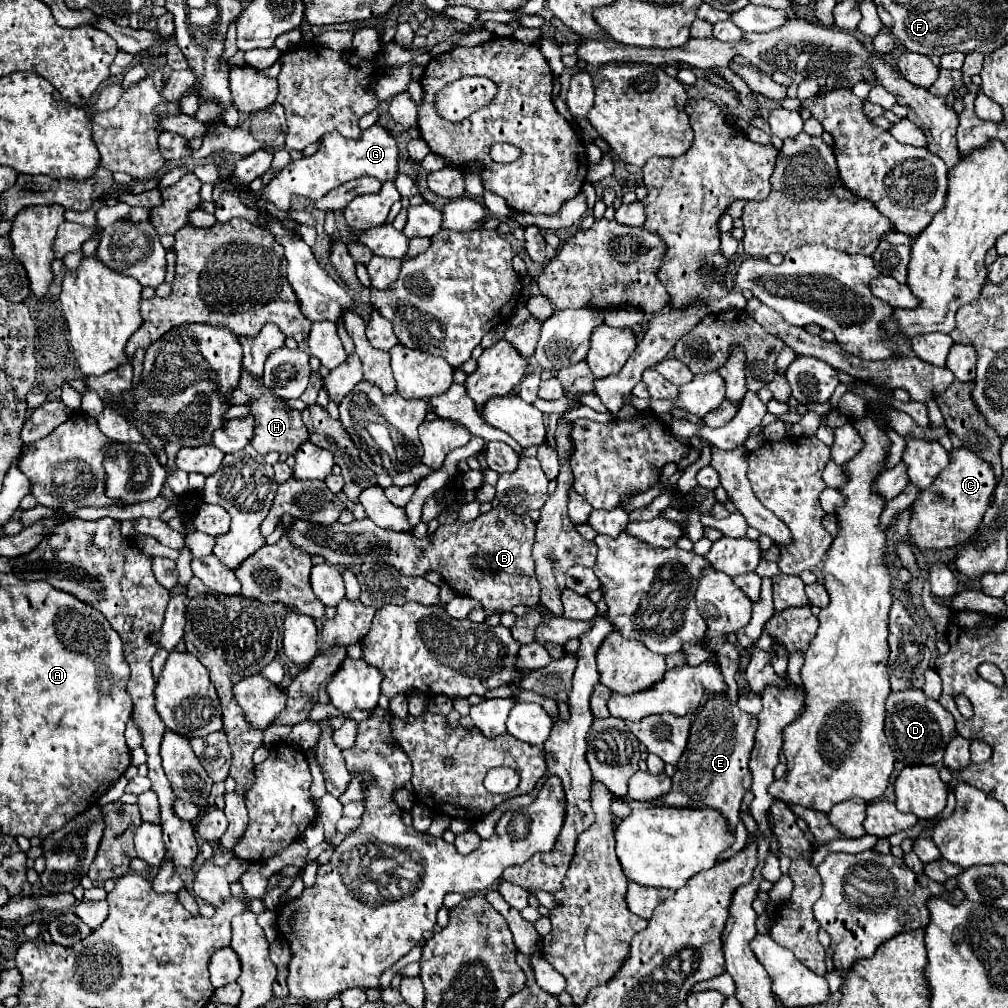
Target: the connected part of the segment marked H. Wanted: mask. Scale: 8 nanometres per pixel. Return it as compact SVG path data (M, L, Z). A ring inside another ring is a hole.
M242 369L240 385L236 385L236 389L232 391L228 405L230 407L232 405L248 405L250 407L250 417L256 421L256 429L254 429L254 437L252 437L250 445L256 451L260 451L262 455L266 455L270 451L292 455L308 439L308 431L300 419L300 411L288 407L288 403L284 399L276 397L272 393L272 389L268 389L260 377L252 377L250 373L244 373L244 369Z

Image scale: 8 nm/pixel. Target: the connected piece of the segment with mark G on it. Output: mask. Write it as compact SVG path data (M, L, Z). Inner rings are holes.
M378 123L364 129L362 137L358 137L358 139L346 139L340 133L324 133L324 137L318 139L318 143L320 145L318 145L318 151L314 155L298 159L298 161L290 161L282 171L276 173L272 183L264 189L264 197L268 197L278 209L288 211L292 195L302 195L302 197L308 197L308 199L320 199L320 197L324 197L324 193L332 191L334 187L340 187L342 183L346 183L350 179L364 177L364 175L376 177L382 183L384 181L396 181L396 175L398 175L398 145L396 145L396 139L390 135L390 131L382 125L378 125Z

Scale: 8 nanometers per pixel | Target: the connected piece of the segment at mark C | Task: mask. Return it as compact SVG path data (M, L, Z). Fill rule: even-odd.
M952 449L950 451L950 465L940 471L934 485L928 489L922 489L916 497L916 501L910 505L912 517L910 517L910 545L918 551L928 549L946 549L956 547L964 543L968 537L972 537L988 509L988 501L994 493L996 479L986 461L976 457L970 449Z

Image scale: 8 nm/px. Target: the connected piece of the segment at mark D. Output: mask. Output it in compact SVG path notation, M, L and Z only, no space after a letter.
M920 689L892 691L886 699L886 737L896 761L906 765L938 765L950 737L956 733L954 719L944 711L938 701L926 697Z

